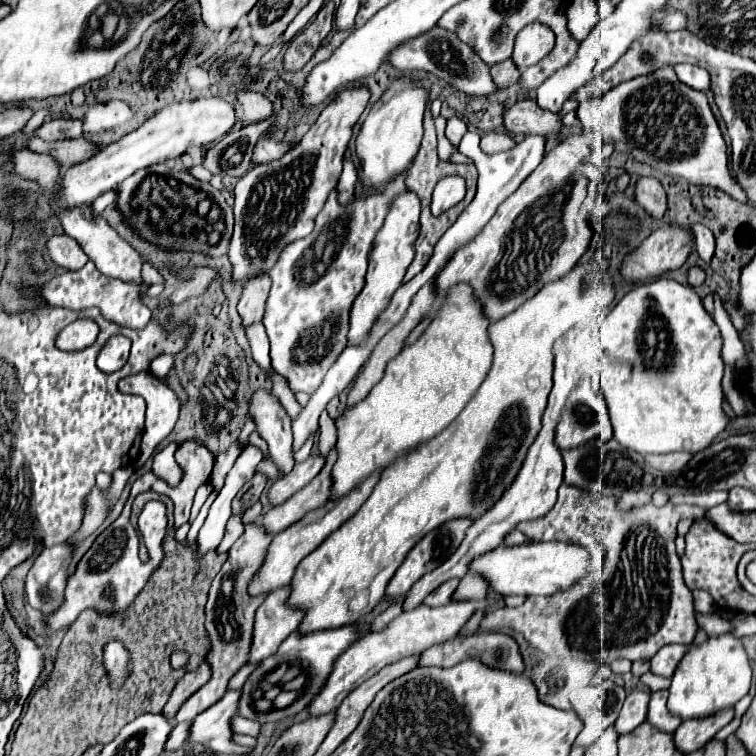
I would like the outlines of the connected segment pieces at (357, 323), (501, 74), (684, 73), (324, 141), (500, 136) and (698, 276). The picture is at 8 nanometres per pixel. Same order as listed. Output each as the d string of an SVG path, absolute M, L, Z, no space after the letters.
M407 190L405 194L395 198L395 202L391 204L391 210L385 218L385 224L381 226L381 230L375 238L375 246L369 254L369 270L367 270L365 286L357 294L357 298L351 306L349 332L347 332L349 346L361 346L369 338L369 332L373 330L375 322L379 320L379 316L389 306L395 290L403 284L405 270L415 256L413 244L417 240L417 234L419 234L419 198Z
M503 60L499 64L493 64L491 66L491 74L495 78L495 82L503 88L509 88L513 84L517 84L517 78L519 78L519 68L513 64L513 60Z
M677 64L675 66L677 78L681 78L683 84L695 88L695 90L707 90L711 86L711 78L707 74L707 70L703 70L701 66L693 66L693 64Z
M347 88L325 106L317 122L303 140L275 162L253 166L239 178L235 194L235 232L229 246L233 280L243 282L267 274L279 260L279 254L291 242L305 238L315 228L315 218L339 182L343 154L351 140L353 124L359 120L369 100L367 88Z
M487 132L481 138L481 150L487 154L495 154L495 152L505 152L511 150L511 146L515 146L515 140L505 134L505 132Z
M693 266L687 270L687 280L689 280L689 286L701 286L705 282L705 270L699 268L699 266Z

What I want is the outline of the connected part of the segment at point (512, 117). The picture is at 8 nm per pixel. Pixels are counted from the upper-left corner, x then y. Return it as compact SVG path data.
M519 100L509 110L505 110L503 116L505 128L511 134L539 134L539 136L557 136L563 128L561 116L553 114L549 110L543 110L537 106L535 100Z

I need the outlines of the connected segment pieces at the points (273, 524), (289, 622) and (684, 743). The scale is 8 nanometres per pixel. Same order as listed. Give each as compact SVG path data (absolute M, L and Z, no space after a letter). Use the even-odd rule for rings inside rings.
M335 448L331 450L329 460L323 466L323 470L305 488L301 488L289 500L285 500L283 504L279 504L279 508L275 506L267 514L263 514L263 518L261 518L263 530L267 534L279 534L285 528L293 526L295 522L299 522L311 510L321 508L325 504L327 490L331 486L331 466L333 464L335 464Z
M289 586L271 592L265 602L257 608L255 626L253 626L253 642L249 650L249 664L261 662L275 654L281 642L297 630L297 624L303 616L301 610L291 610L285 606L289 596Z
M725 710L723 714L715 714L715 718L699 718L695 722L681 722L681 726L675 730L677 750L683 754L701 750L731 720L733 720L733 710Z

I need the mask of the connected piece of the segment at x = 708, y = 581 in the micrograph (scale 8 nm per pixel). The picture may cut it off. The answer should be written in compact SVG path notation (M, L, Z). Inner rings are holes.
M705 518L693 522L691 530L685 536L685 542L687 542L687 548L685 548L685 556L681 558L681 564L683 564L685 584L689 590L699 588L709 592L715 598L717 606L723 606L731 612L735 612L735 608L739 606L751 606L751 594L745 592L737 580L737 564L739 564L739 558L747 550L753 550L755 546L739 544L733 538L727 538L723 532L711 526L711 522L707 522ZM719 600L725 600L725 602L719 602Z

